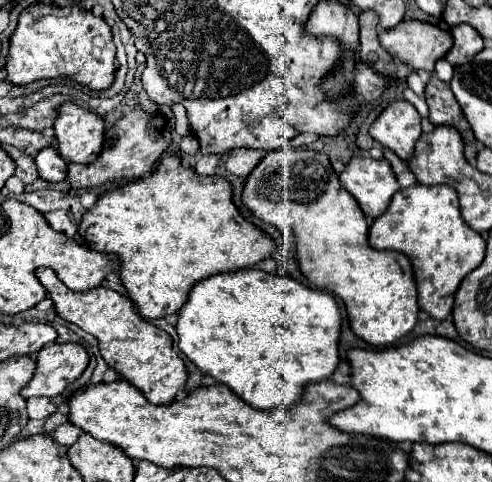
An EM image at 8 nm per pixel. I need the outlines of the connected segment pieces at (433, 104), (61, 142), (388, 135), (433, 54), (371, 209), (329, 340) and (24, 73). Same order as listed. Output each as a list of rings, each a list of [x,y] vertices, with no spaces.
[[[432,74],[430,82],[426,84],[426,102],[428,102],[428,108],[430,108],[430,122],[434,126],[438,126],[438,124],[454,126],[464,138],[466,160],[472,166],[476,166],[476,138],[474,138],[474,132],[472,132],[470,124],[466,122],[466,118],[462,116],[462,110],[458,108],[458,102],[454,100],[454,94],[452,94],[450,86],[446,82],[442,82],[436,74]]]
[[[66,102],[58,108],[58,120],[54,124],[58,152],[66,162],[92,164],[104,146],[104,120],[76,102]]]
[[[396,100],[386,106],[370,126],[370,136],[404,162],[410,160],[410,154],[414,154],[420,134],[420,114],[406,100]]]
[[[404,20],[390,30],[382,30],[380,44],[410,70],[432,72],[436,60],[452,48],[452,34],[426,22]]]
[[[354,156],[340,174],[342,186],[356,198],[368,218],[378,218],[400,190],[388,160]]]
[[[260,268],[216,274],[194,284],[188,304],[180,310],[176,330],[180,352],[204,374],[226,384],[256,410],[274,410],[296,404],[310,382],[330,378],[340,362],[340,308],[336,300],[320,290],[306,288],[290,276],[266,274]]]
[[[32,4],[20,14],[18,26],[10,38],[6,72],[14,86],[66,76],[90,90],[106,90],[114,84],[116,72],[112,30],[104,18],[96,18],[92,12],[78,6],[60,8],[54,4]]]

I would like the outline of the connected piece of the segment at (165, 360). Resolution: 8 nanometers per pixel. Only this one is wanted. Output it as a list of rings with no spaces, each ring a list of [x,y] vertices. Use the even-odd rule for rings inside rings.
[[[38,268],[36,278],[46,288],[60,318],[80,326],[84,332],[96,336],[100,354],[110,368],[144,392],[152,404],[170,404],[186,386],[188,372],[182,358],[172,348],[172,338],[134,312],[132,300],[110,288],[92,288],[86,292],[68,290],[50,268]]]

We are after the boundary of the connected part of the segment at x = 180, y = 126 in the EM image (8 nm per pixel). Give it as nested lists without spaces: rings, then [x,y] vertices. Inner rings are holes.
[[[174,102],[174,104],[170,104],[170,110],[172,110],[172,114],[174,114],[176,133],[183,137],[190,134],[190,125],[188,118],[186,118],[184,106],[178,104],[178,102]]]

